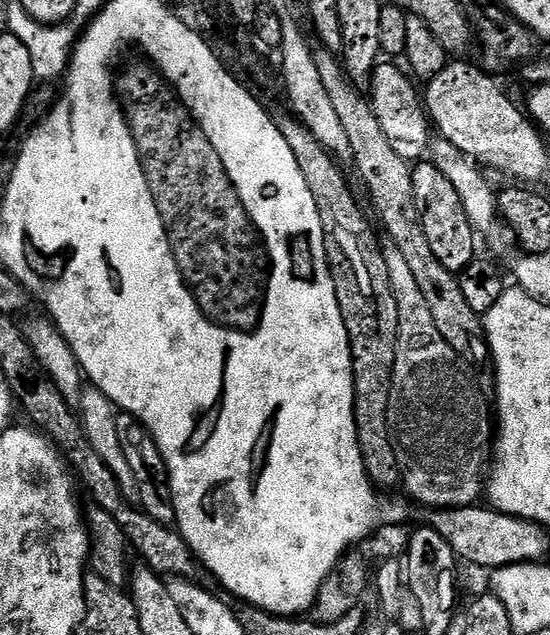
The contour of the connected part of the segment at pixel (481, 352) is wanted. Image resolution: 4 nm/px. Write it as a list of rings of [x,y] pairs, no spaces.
[[[318,47],[313,52],[315,67],[319,70],[319,79],[331,98],[333,109],[336,111],[343,131],[347,133],[347,142],[351,142],[353,154],[352,165],[357,166],[357,172],[369,191],[369,198],[377,210],[377,216],[385,227],[388,241],[399,246],[399,254],[407,261],[411,275],[419,286],[431,314],[435,317],[435,326],[439,334],[443,334],[443,342],[459,354],[459,358],[470,369],[478,370],[491,360],[489,339],[485,336],[485,322],[483,316],[471,310],[466,301],[463,290],[460,289],[458,277],[451,270],[447,270],[439,259],[432,253],[431,245],[427,242],[420,222],[419,210],[416,209],[414,187],[412,186],[412,172],[410,161],[404,160],[397,154],[383,134],[383,129],[373,113],[370,97],[360,92],[358,85],[351,79],[347,68],[337,61],[338,57],[326,48]]]

